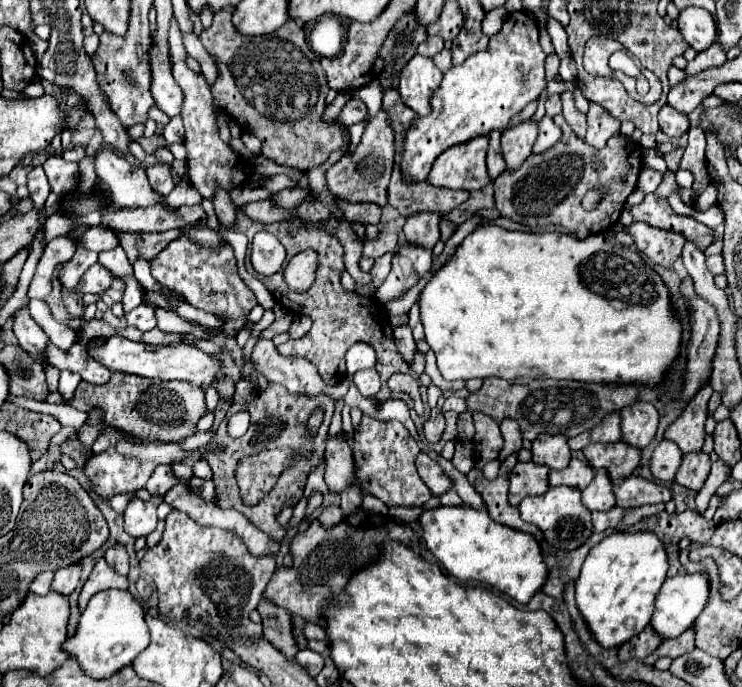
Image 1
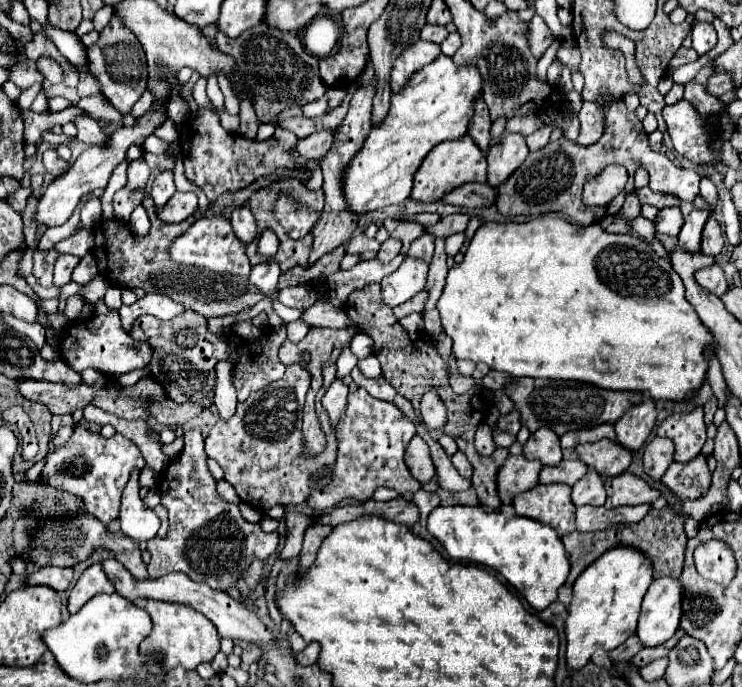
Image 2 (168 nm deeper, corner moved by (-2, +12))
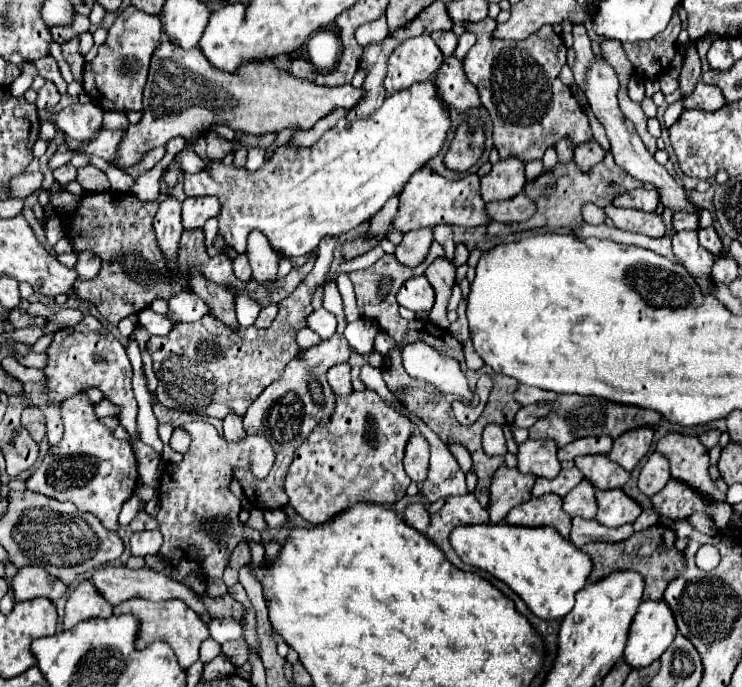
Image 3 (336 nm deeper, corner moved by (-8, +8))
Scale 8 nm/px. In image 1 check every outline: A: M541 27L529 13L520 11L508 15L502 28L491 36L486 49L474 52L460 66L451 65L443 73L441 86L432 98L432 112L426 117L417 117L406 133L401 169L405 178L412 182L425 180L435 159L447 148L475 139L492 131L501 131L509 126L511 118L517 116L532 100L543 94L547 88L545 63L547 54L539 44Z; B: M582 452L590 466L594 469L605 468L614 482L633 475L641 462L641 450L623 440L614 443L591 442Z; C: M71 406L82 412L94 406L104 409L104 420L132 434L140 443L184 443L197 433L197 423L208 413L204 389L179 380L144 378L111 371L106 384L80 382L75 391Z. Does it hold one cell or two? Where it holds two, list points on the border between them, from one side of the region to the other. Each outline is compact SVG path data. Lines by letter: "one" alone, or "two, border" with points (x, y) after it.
A: one
B: one
C: one

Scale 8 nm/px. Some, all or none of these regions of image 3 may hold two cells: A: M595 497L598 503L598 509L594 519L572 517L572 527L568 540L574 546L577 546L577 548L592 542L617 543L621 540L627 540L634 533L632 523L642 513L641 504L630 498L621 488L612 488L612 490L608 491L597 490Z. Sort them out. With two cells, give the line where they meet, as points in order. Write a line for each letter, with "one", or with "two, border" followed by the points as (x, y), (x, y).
A: two, border (594, 519), (605, 526), (613, 527), (627, 522), (631, 523)

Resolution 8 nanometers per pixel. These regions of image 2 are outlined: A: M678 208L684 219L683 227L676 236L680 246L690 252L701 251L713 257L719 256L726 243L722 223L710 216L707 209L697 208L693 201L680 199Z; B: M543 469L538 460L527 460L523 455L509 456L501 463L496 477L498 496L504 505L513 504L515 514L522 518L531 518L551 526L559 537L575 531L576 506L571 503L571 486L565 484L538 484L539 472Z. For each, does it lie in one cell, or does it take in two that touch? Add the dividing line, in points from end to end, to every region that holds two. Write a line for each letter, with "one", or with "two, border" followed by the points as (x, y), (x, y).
A: two, border (709, 215), (702, 228), (699, 240), (700, 250)
B: two, border (538, 485), (517, 493), (511, 499), (512, 503)

